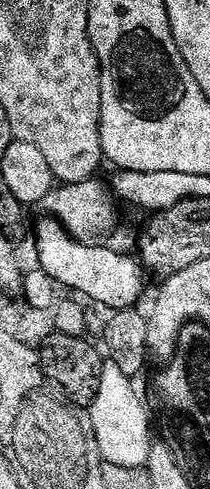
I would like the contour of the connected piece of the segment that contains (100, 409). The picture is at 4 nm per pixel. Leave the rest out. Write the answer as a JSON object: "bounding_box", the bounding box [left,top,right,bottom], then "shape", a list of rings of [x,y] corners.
{"bounding_box":[89,364,153,469],"shape":[[[104,364],[101,387],[89,412],[93,419],[93,431],[97,431],[97,447],[104,462],[117,467],[142,469],[147,464],[153,444],[151,417],[147,414],[138,391],[131,385],[134,385],[132,378],[127,377],[125,371],[121,371],[121,367]]]}

